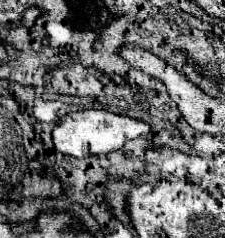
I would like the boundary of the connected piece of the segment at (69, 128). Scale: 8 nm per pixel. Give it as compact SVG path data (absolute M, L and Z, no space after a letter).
M89 109L89 111L67 113L61 119L61 123L53 129L53 143L55 143L57 151L83 159L83 157L91 157L91 155L107 155L111 151L119 151L119 149L123 149L123 145L127 141L149 135L149 133L151 133L151 125L141 119L117 115L117 113L111 113L105 109Z

